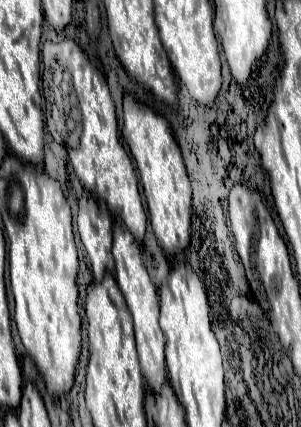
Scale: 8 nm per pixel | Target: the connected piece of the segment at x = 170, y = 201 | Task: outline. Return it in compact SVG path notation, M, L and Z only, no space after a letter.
M124 94L124 130L122 136L130 148L130 154L138 166L140 180L144 186L144 196L150 210L150 222L154 234L166 254L174 256L188 246L190 240L190 210L192 210L192 190L182 160L182 152L174 140L168 120L154 112L152 108L138 104L132 94Z

